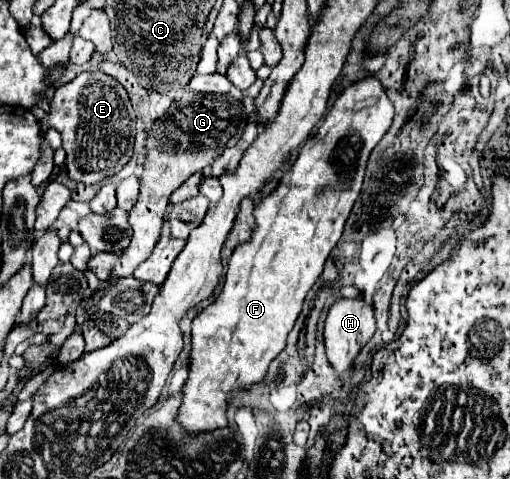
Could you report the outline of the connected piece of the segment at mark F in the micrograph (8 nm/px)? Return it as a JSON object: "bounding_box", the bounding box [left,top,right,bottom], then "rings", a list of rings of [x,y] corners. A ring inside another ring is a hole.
{"bounding_box":[178,76,394,434],"rings":[[[368,76],[354,82],[338,96],[316,134],[304,142],[292,168],[278,180],[276,190],[272,190],[254,208],[256,224],[252,228],[252,236],[248,242],[234,248],[228,260],[222,292],[192,322],[190,376],[182,388],[184,402],[178,414],[178,422],[186,432],[196,434],[226,426],[226,398],[232,394],[232,390],[260,382],[266,376],[268,364],[284,350],[286,338],[294,328],[308,290],[320,278],[326,258],[342,236],[344,224],[362,188],[368,156],[388,132],[392,118],[394,106],[378,78]]]}

